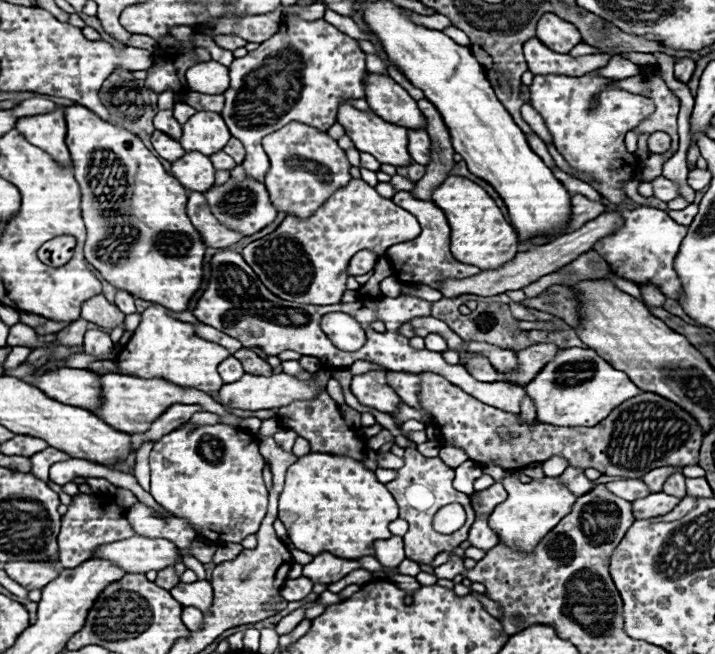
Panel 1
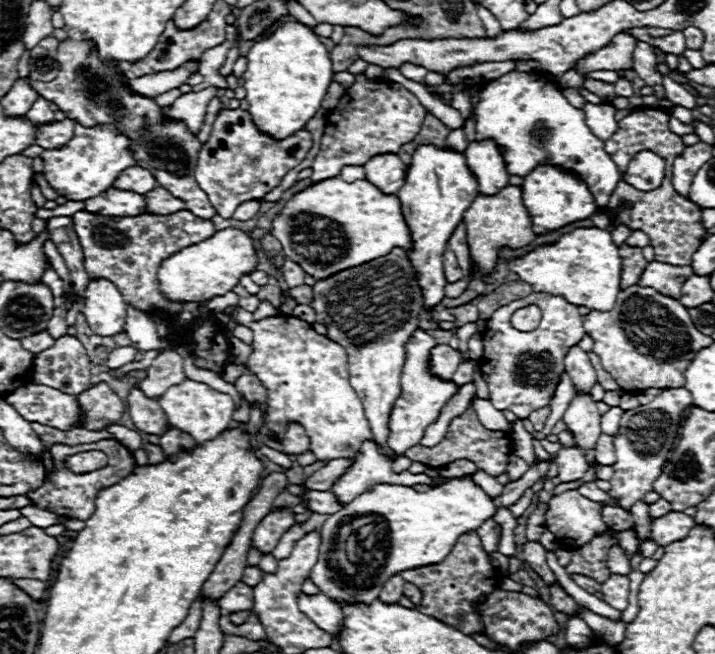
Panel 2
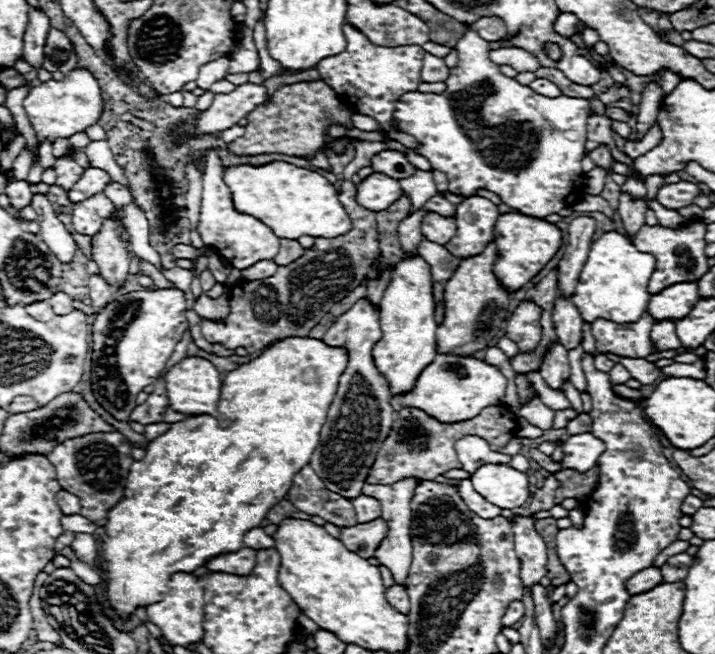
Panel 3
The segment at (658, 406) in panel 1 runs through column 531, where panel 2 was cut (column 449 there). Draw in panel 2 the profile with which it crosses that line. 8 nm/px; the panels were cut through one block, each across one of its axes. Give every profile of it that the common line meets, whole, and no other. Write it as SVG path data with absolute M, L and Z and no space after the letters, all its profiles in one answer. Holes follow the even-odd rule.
M470 406L462 416L456 416L450 426L448 426L448 432L444 436L444 440L432 448L426 448L426 446L412 446L410 450L406 450L406 456L412 460L412 462L422 462L426 466L432 466L432 468L440 468L440 466L446 466L450 462L456 462L456 460L470 460L474 462L478 468L486 470L490 476L500 476L506 472L506 466L508 466L508 458L510 458L510 438L504 434L504 432L494 432L494 430L488 430L480 424L480 420L476 418L476 412L474 408Z

